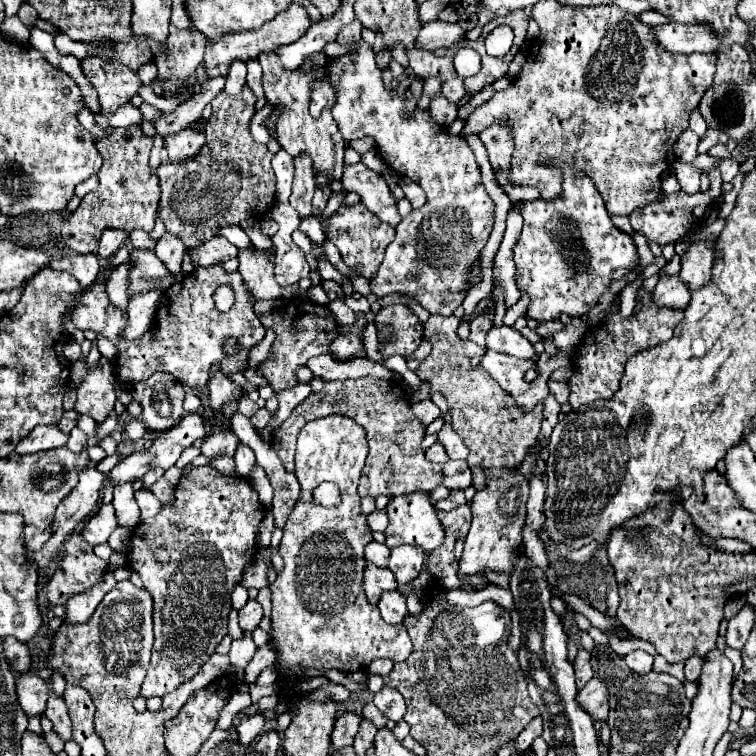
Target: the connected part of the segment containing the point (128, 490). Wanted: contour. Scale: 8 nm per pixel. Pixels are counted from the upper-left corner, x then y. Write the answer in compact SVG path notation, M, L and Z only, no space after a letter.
M116 484L114 486L114 500L112 500L120 526L134 528L140 522L140 508L134 500L132 484Z

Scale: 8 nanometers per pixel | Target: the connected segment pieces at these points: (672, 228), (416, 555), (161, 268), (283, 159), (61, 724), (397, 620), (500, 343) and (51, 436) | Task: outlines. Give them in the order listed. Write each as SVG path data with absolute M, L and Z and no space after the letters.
M714 168L708 172L708 178L710 178L710 189L706 193L696 194L684 194L684 192L676 192L676 194L662 194L656 202L652 204L646 204L644 208L638 208L630 214L630 222L632 222L632 228L636 232L642 232L648 240L652 242L658 242L660 246L666 246L670 242L676 242L676 240L682 240L686 236L690 236L690 232L701 226L698 222L702 221L703 215L706 213L709 205L713 204L715 199L722 195L722 178L720 170Z
M402 544L392 548L388 566L394 572L398 584L410 584L420 574L424 560L426 560L426 552L420 546Z
M134 250L130 254L130 258L134 260L134 266L130 270L130 288L128 288L128 294L152 290L152 286L148 284L150 278L164 278L162 290L166 290L168 284L174 282L174 276L168 274L166 266L158 260L158 256L152 250Z
M278 150L278 154L272 158L272 168L276 176L276 200L286 204L290 198L290 186L294 178L294 160L284 150Z
M50 688L50 692L48 692L48 706L46 706L44 716L52 720L54 730L56 730L64 740L70 740L70 736L72 736L72 724L70 724L70 718L68 718L66 702L64 702L62 696L56 696L52 688Z
M398 590L384 592L384 596L380 598L378 608L380 608L380 614L382 614L384 622L388 622L388 624L402 624L402 620L408 614L406 596L400 594Z
M508 326L492 328L486 336L486 348L494 350L494 352L508 354L508 356L520 356L526 360L536 356L534 346L518 330L508 328Z
M50 424L50 426L36 426L28 436L24 436L18 444L16 444L16 454L32 454L32 452L42 452L48 448L58 448L64 446L68 440L66 434L62 434L58 430L58 426Z

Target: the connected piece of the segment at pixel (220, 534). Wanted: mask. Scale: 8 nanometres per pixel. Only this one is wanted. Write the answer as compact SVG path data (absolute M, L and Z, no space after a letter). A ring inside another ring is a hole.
M212 466L192 468L176 486L176 502L162 506L158 516L140 522L130 536L132 550L128 552L128 564L140 572L144 588L154 598L154 648L150 670L140 692L144 698L166 696L190 680L228 634L228 612L232 610L230 594L240 584L242 572L256 552L256 532L264 518L264 508L260 506L256 490L250 488L246 480L236 480L236 488L230 488L230 478L222 476ZM158 548L168 552L170 562L154 560Z

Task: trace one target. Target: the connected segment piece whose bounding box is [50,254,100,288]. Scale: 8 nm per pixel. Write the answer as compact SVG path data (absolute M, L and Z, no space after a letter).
M72 254L72 256L60 258L60 260L52 260L50 268L70 272L72 276L76 276L76 280L82 284L82 288L86 288L88 284L92 284L96 280L100 264L98 264L96 254L84 254L84 256Z

